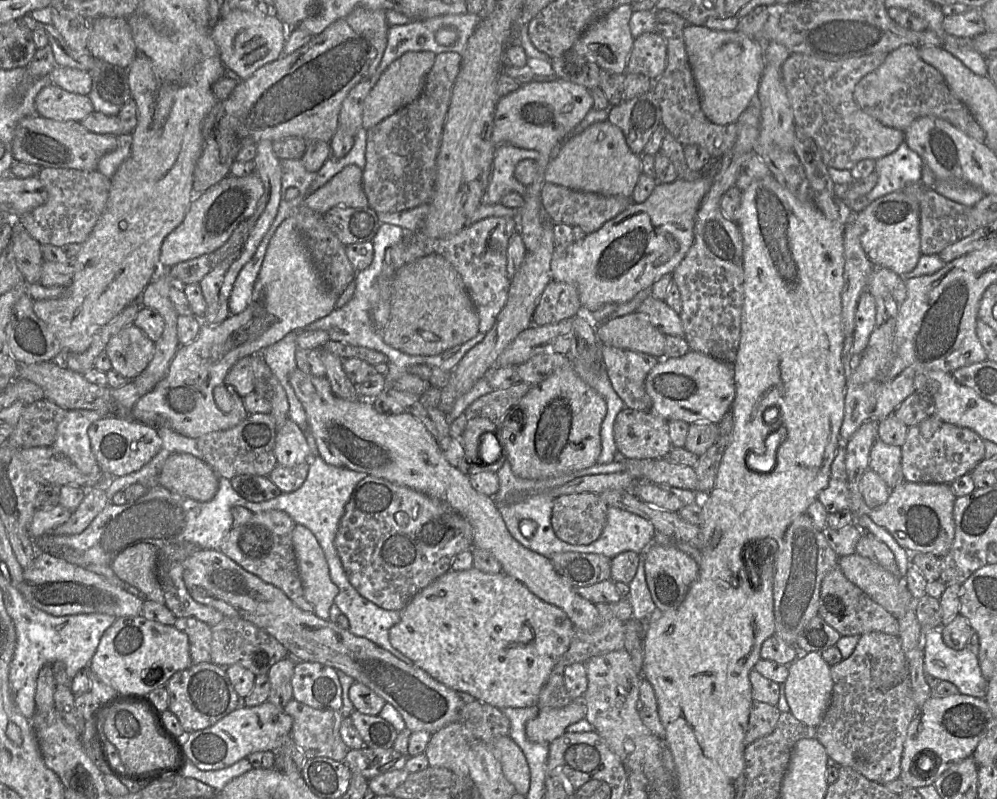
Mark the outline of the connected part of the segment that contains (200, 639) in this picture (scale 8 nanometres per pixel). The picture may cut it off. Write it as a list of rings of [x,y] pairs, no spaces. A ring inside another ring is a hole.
[[[195,617],[177,618],[174,627],[187,634],[192,664],[211,662],[211,627]]]

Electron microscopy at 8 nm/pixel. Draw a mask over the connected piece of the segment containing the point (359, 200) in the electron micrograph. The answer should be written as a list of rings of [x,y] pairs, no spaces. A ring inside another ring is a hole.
[[[356,165],[345,166],[325,185],[308,195],[304,199],[304,205],[320,214],[335,206],[368,207],[362,175],[362,170]]]

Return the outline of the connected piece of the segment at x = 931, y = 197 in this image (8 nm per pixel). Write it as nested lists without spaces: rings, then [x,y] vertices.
[[[922,182],[906,185],[902,192],[917,201],[920,217],[920,249],[922,254],[938,255],[946,247],[968,237],[977,230],[974,209],[939,194]]]

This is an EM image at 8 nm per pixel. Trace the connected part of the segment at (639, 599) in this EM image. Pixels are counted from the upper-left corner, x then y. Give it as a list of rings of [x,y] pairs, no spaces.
[[[646,550],[639,554],[637,572],[633,580],[629,583],[630,591],[628,600],[632,606],[632,618],[638,621],[648,621],[657,609],[646,582],[645,553]]]

